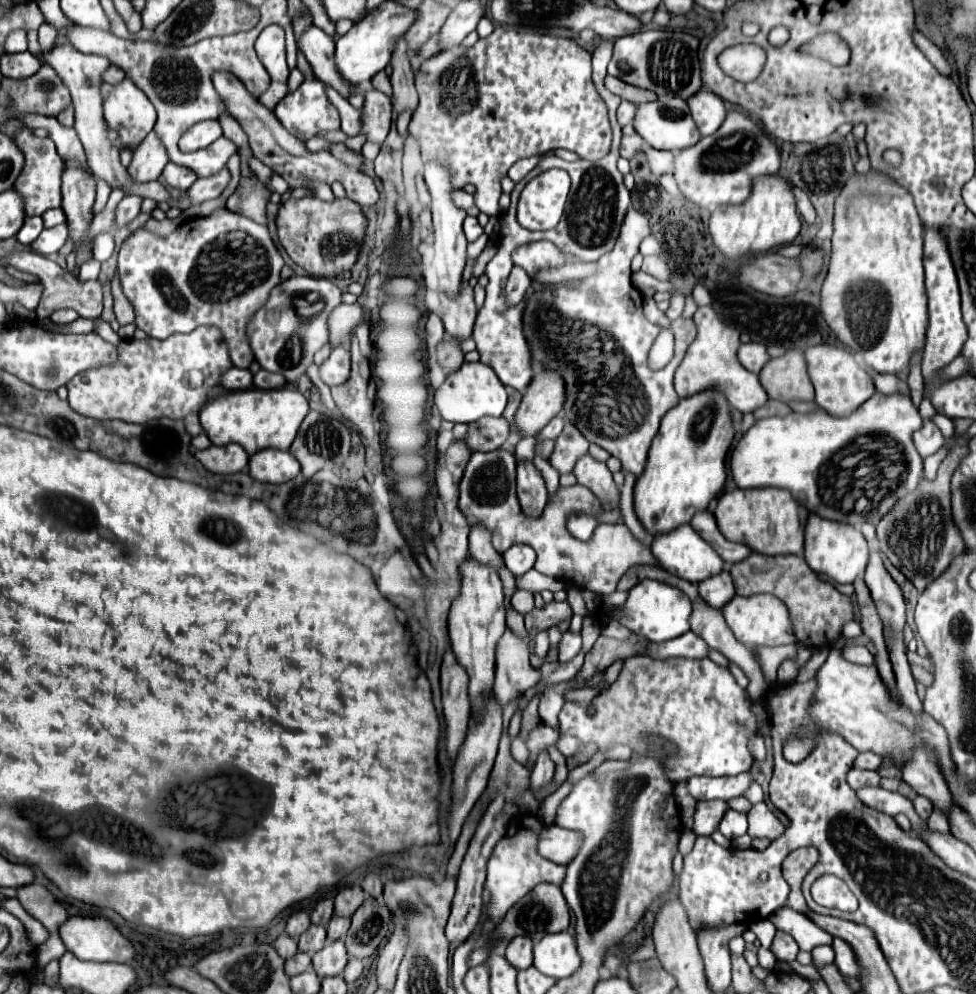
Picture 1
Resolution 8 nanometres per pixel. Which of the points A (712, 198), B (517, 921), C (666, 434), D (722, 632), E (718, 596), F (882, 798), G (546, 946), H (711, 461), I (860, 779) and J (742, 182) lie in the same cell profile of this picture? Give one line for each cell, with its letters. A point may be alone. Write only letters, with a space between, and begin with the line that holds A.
A J
B
C H
D
E
F
G
I

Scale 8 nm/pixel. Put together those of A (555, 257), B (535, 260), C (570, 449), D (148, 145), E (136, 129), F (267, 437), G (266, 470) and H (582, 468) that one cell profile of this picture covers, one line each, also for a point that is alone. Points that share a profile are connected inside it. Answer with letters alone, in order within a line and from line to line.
A B
C
D
E
F
G
H

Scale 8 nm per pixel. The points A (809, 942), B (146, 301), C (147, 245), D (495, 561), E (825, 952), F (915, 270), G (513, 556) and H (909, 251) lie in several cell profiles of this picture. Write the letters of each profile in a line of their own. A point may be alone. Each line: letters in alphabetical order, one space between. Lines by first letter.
A
B C
D
E
F H
G

